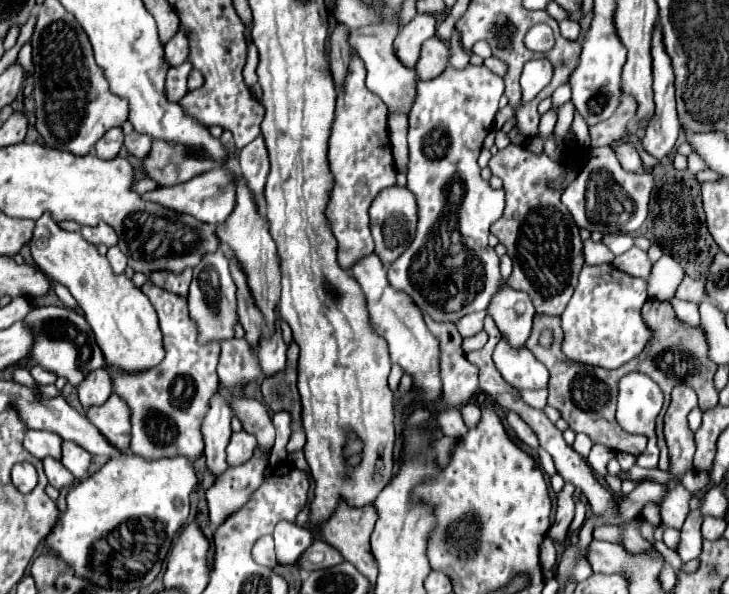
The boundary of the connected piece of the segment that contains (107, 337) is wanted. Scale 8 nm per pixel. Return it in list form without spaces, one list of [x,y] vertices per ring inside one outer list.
[[[49,215],[37,219],[29,245],[37,267],[53,281],[65,285],[75,297],[93,329],[107,365],[131,375],[153,369],[161,363],[165,349],[153,305],[127,275],[115,275],[111,271],[109,261],[97,253],[95,245],[87,243],[79,233],[67,233],[59,229]]]

